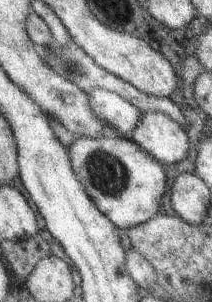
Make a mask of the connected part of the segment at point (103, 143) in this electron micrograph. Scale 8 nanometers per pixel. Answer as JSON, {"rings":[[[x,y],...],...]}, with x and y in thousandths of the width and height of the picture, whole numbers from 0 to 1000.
{"rings":[[[358,454],[311,493],[354,583],[410,649],[561,765],[656,748],[750,702],[788,616],[769,536],[731,530],[637,467],[580,454]]]}

